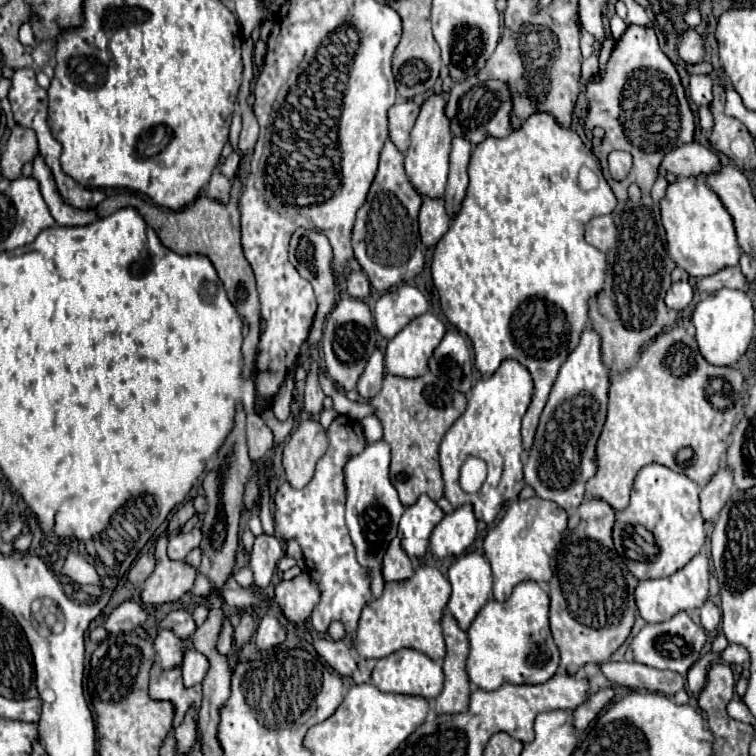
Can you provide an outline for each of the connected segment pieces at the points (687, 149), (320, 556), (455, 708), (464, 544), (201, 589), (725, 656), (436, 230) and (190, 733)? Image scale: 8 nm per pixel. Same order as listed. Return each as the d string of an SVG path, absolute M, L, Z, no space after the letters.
M696 142L684 144L672 152L668 152L662 160L662 170L672 172L674 176L702 176L702 174L710 174L710 172L718 172L718 168L722 168L722 160L720 156Z
M336 416L328 428L328 450L318 460L314 478L302 488L294 490L288 482L282 482L276 492L276 536L282 540L294 538L304 552L306 568L310 576L318 582L322 598L314 608L310 622L316 632L324 634L332 620L340 620L346 626L346 634L352 634L358 626L362 608L372 600L370 582L366 570L356 562L356 552L344 524L344 502L346 484L342 484L344 466L350 456L356 456L366 448L366 438L358 420L348 416Z
M450 612L442 616L442 630L446 640L446 656L444 656L444 690L436 698L438 714L454 714L468 710L470 698L470 682L466 674L466 658L468 658L468 634L458 626Z
M470 504L446 514L430 536L430 552L436 558L462 554L476 538L478 524Z
M198 574L196 582L194 582L194 588L192 588L192 594L194 594L194 596L208 596L210 590L212 590L210 582L208 582L202 574Z
M728 644L728 648L722 652L722 660L726 664L744 664L748 662L748 650L740 644Z
M430 196L422 198L422 208L420 208L420 238L426 246L434 246L448 230L450 218L446 212L446 202L444 198L430 200Z
M190 710L188 712L188 716L184 718L184 722L182 722L182 726L178 726L176 728L176 742L178 742L178 752L188 752L190 748L192 748L192 744L194 744L194 726L196 722L194 722L194 710Z

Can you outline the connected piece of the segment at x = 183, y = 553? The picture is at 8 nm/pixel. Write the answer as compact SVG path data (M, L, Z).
M194 528L192 532L186 534L180 532L168 540L168 556L172 560L184 560L192 548L200 546L200 540L202 540L200 528Z

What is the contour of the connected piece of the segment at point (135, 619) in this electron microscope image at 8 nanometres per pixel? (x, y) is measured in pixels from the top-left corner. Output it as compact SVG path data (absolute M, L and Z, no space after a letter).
M126 600L122 602L118 608L114 608L114 612L108 616L104 628L112 634L120 634L120 632L130 632L136 626L144 624L148 618L146 610L134 602L134 600Z

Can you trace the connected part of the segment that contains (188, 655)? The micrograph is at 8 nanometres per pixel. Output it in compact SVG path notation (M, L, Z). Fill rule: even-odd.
M194 648L184 652L184 660L182 660L182 676L184 676L184 684L186 686L194 686L198 682L202 682L208 670L208 660L206 656L196 652Z

